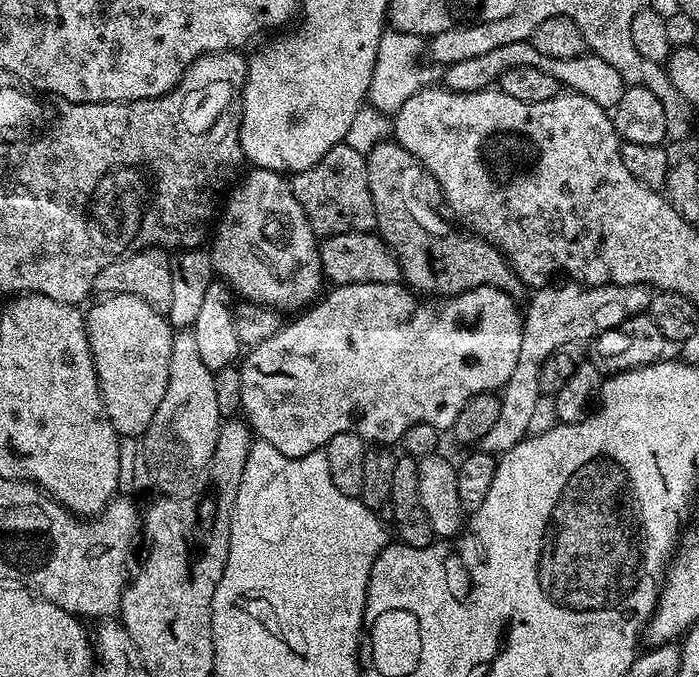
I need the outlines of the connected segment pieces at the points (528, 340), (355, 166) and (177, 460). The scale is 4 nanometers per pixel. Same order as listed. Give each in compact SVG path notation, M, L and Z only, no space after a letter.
M575 282L560 283L557 283L555 286L545 286L535 289L531 293L532 301L529 302L528 308L526 304L526 313L523 315L524 337L522 338L522 350L518 350L518 366L502 389L498 422L494 422L494 427L487 431L482 439L478 441L479 447L485 452L493 454L506 453L519 440L529 435L527 426L529 425L531 416L533 416L534 405L538 403L538 398L542 394L540 391L542 366L546 362L546 358L550 358L554 354L554 350L558 350L558 346L566 346L566 342L570 342L571 340L591 341L593 336L600 336L606 330L614 330L622 322L626 322L630 318L645 315L648 307L652 304L652 297L654 295L653 289L643 284L635 284L634 286L603 284L602 286L589 288L586 284L577 284Z
M348 142L335 144L318 162L314 162L314 166L295 173L291 177L290 183L294 198L302 206L302 210L317 237L327 238L347 232L370 232L376 228L374 198L370 194L370 182L368 181L368 162L365 153L351 148Z
M177 331L170 346L170 382L166 382L166 394L158 405L158 414L154 414L154 422L142 437L143 467L148 467L163 495L195 497L200 475L209 471L222 423L212 373L198 354L192 331Z

